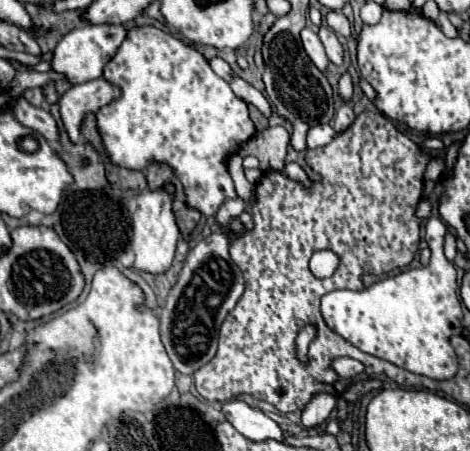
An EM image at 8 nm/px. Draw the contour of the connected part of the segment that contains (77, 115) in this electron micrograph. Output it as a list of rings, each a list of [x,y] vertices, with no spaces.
[[[103,77],[81,85],[73,85],[65,95],[61,95],[59,111],[71,143],[79,143],[83,117],[89,111],[95,113],[99,107],[107,105],[107,101],[113,101],[115,97],[119,97],[119,91],[111,89],[111,85],[103,81]]]

